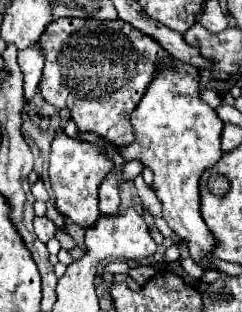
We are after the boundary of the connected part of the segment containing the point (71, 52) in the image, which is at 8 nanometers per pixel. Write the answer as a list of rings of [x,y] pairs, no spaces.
[[[58,18],[40,36],[44,54],[44,74],[40,92],[46,102],[56,108],[70,108],[78,130],[100,134],[116,148],[134,142],[130,114],[146,92],[146,86],[156,76],[156,62],[170,62],[170,54],[124,20],[94,20],[94,18]]]

